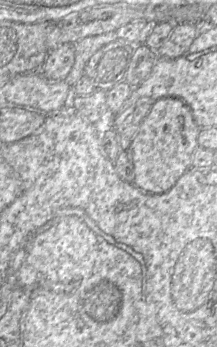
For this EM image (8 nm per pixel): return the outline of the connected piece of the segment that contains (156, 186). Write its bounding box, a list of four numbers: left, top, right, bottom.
[128,97,200,194]

